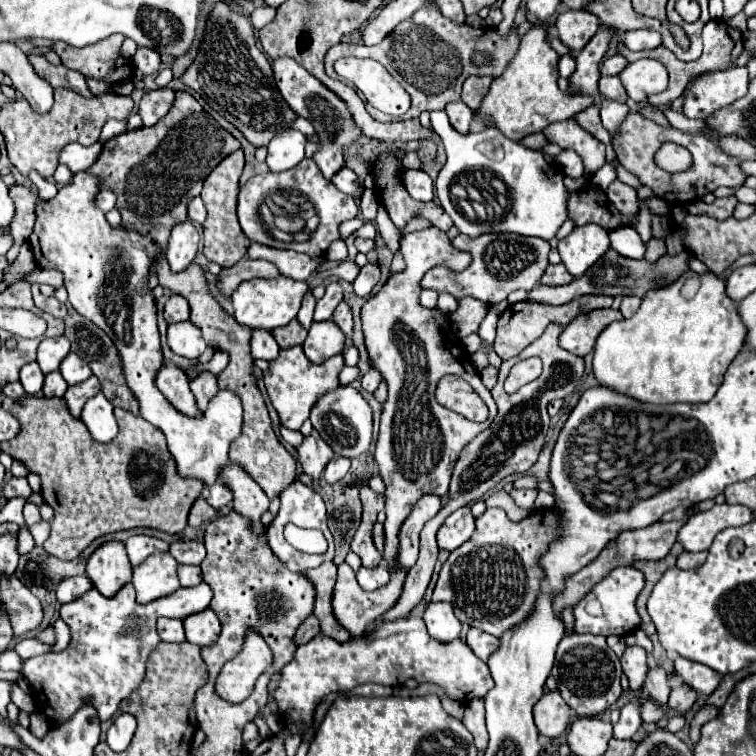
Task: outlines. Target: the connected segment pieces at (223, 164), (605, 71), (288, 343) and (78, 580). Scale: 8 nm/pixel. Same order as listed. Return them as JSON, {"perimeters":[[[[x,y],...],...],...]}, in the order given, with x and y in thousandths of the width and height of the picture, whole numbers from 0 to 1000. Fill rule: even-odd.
{"perimeters":[[[[316,196],[308,204],[303,204],[300,209],[295,209],[282,222],[282,228],[271,235],[271,243],[266,251],[266,262],[274,275],[274,291],[269,296],[269,339],[276,347],[287,347],[295,354],[311,352],[324,339],[324,333],[332,323],[332,317],[319,307],[319,299],[316,299],[313,283],[311,283],[316,233],[321,228],[321,217],[324,217],[324,206],[321,206],[321,198]]],[[[813,71],[813,74],[798,79],[798,85],[795,85],[795,98],[798,98],[798,101],[816,101],[827,87],[829,87],[829,79],[827,79],[824,74]]],[[[385,423],[380,431],[358,437],[358,442],[372,460],[388,460],[393,455],[401,455],[401,450],[406,444],[406,437],[398,434],[398,429],[393,423]]],[[[97,762],[97,765],[86,765],[78,778],[75,778],[75,794],[81,799],[89,799],[89,796],[97,796],[102,791],[107,791],[115,780],[120,780],[123,772],[115,762]]]]}

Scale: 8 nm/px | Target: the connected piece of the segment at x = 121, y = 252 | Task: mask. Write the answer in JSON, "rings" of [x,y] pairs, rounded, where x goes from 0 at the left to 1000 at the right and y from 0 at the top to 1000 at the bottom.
{"rings":[[[102,228],[73,262],[49,265],[49,291],[44,310],[38,312],[46,344],[54,354],[83,360],[97,407],[107,418],[123,423],[149,450],[163,479],[168,511],[184,532],[184,548],[218,571],[237,630],[263,632],[271,643],[279,643],[303,614],[306,585],[319,574],[319,532],[311,519],[292,516],[284,529],[276,532],[274,545],[266,553],[247,553],[213,524],[205,500],[213,489],[216,466],[210,455],[205,394],[194,384],[197,354],[210,328],[197,315],[171,307],[163,299],[147,302],[139,283],[123,272],[123,262],[131,254],[126,243],[131,243],[128,235],[115,228]]]}

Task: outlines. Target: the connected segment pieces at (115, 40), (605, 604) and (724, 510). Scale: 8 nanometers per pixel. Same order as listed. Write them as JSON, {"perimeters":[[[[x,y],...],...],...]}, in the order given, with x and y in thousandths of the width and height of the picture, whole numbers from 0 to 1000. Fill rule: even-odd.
{"perimeters":[[[[144,48],[110,63],[97,63],[86,56],[73,56],[67,63],[78,71],[83,87],[149,114],[176,101],[176,82],[160,74],[160,56],[163,48]]],[[[821,749],[813,751],[803,765],[798,765],[758,807],[761,812],[761,836],[779,836],[779,839],[795,839],[795,841],[827,841],[829,836],[845,831],[848,820],[840,807],[840,791],[851,780],[853,765],[843,751]]],[[[946,667],[935,677],[919,677],[906,696],[896,706],[896,717],[909,730],[927,730],[938,728],[946,706],[964,696],[983,696],[996,688],[996,677],[985,669],[967,669],[967,667]]]]}

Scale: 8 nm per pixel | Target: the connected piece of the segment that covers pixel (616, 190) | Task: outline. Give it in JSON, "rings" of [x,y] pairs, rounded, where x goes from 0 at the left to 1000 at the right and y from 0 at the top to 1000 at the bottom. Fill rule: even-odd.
{"rings":[[[813,238],[806,249],[803,249],[803,262],[811,267],[811,272],[835,291],[835,299],[843,296],[845,291],[845,270],[843,270],[843,254],[840,249]]]}

